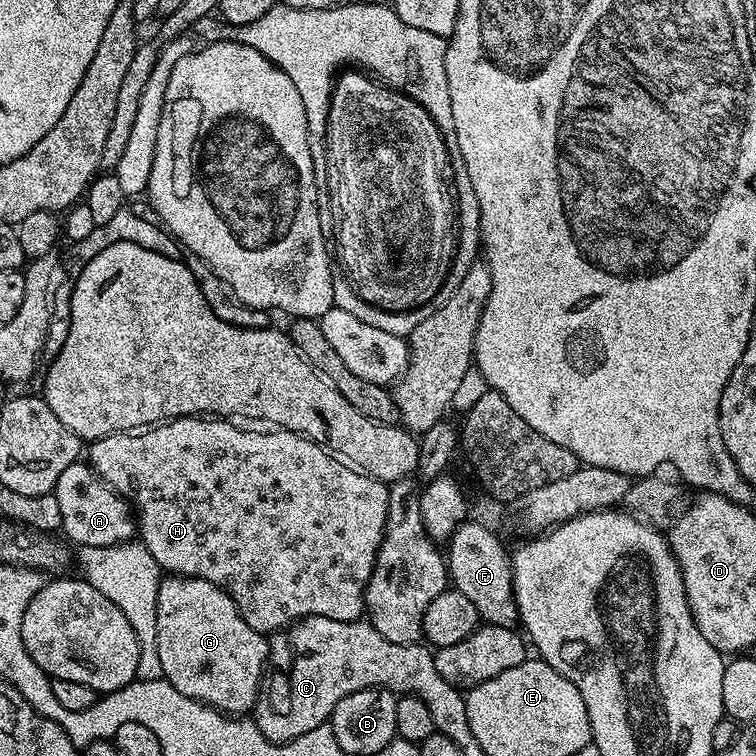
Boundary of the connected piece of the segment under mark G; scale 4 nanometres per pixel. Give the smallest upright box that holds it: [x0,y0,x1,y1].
[157,574,270,714]

